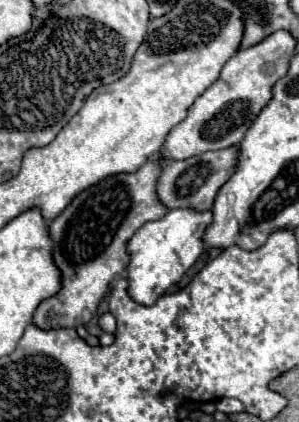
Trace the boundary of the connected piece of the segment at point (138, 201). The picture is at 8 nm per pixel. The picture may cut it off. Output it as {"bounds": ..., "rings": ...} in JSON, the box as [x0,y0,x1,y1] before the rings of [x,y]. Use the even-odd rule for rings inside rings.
{"bounds":[32,159,168,329],"rings":[[[156,159],[144,163],[136,173],[120,173],[86,189],[48,223],[54,243],[52,259],[60,271],[62,287],[54,297],[44,299],[34,311],[32,323],[40,329],[66,329],[86,325],[106,295],[110,283],[124,275],[128,265],[126,245],[132,235],[148,221],[166,215],[168,209],[156,197],[156,179],[160,165]]]}

